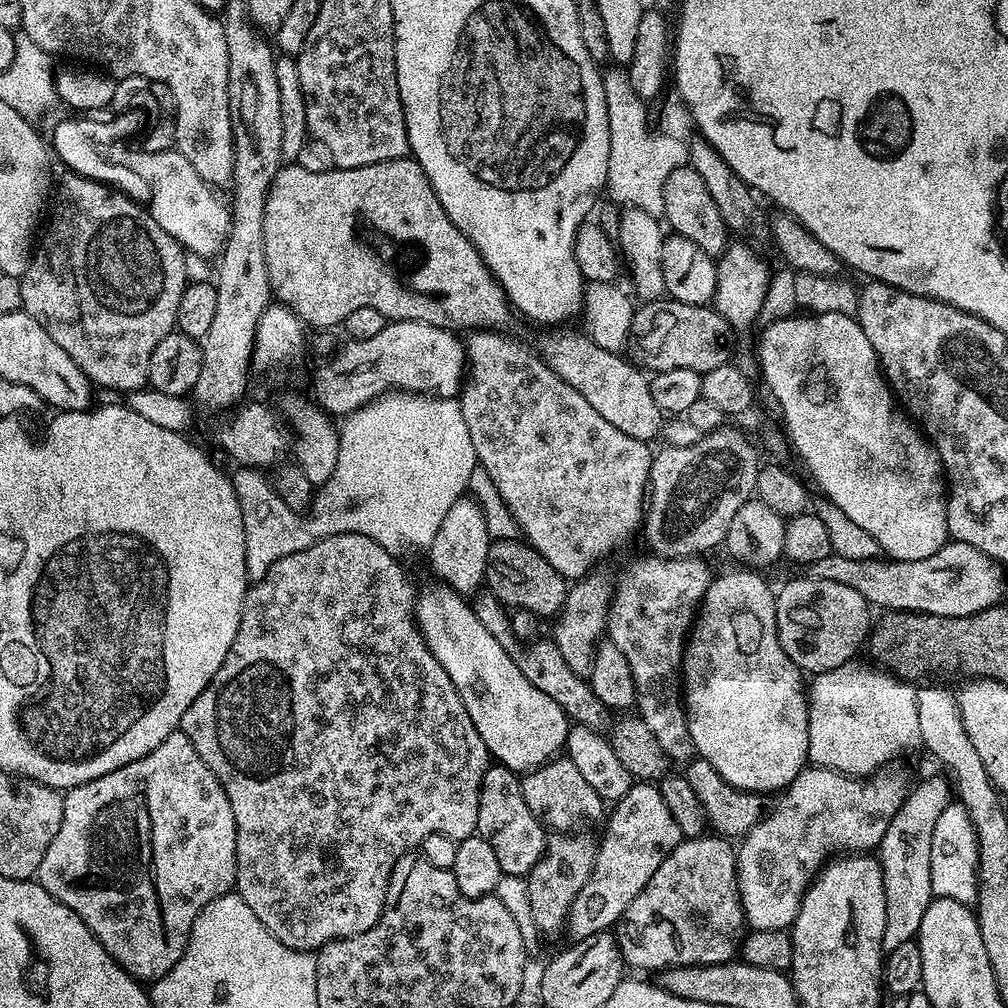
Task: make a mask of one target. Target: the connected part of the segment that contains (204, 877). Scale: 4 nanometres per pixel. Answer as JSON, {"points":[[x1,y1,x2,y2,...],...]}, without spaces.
{"points":[[179,730,171,732,168,737,154,750,150,750,142,758,114,770,110,774,102,774,102,778,94,778,90,782,80,784,76,788,67,789,64,797,64,817,67,820,76,820,76,824,84,824,84,828,72,828,68,836,80,836,84,840,84,872,76,872,76,880,72,880,72,872,60,864,60,872,52,868,52,896,58,902,62,902,70,910,82,918,82,922,92,931,94,938,102,942,102,946,114,958,122,970,126,970,135,980,151,982,160,980,182,958,182,954,188,945,188,936,192,933,194,922,198,914,211,900,217,900,219,896,227,896,233,891,236,882,236,823,234,822,234,810,230,810,230,798,222,790,218,778,198,758,198,750,186,738,186,734]]}

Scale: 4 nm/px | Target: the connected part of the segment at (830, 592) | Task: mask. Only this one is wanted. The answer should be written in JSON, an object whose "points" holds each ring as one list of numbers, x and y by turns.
{"points":[[807,579,792,580,781,592,775,593,776,629,782,650,786,650,788,657,805,673,815,674,847,664,859,648,861,651,870,631,870,605,862,594,858,594,858,590,850,590,850,586,842,586,842,582]]}

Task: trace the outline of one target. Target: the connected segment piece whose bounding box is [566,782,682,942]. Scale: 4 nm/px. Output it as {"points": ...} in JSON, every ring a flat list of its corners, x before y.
{"points":[[633,783,629,792,622,799,615,801,613,808,616,809,613,812,611,809,603,825,603,828,605,827,604,837,599,837,598,840,596,864,592,868,590,878,586,886,582,886,578,898,574,898,572,908,568,912,566,932,569,932,574,939,580,940,579,942,587,941,599,933,609,931,623,917,620,915,623,912,625,915,631,909,636,895,644,889,646,882,650,882,654,870,658,870,662,857,669,856,679,846,682,839,678,830,678,822,674,822,670,810,666,810,666,802,662,802,662,794,655,783]]}

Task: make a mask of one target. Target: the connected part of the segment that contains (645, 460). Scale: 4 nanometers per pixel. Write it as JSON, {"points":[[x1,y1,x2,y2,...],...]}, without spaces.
{"points":[[472,330,467,333,464,340,464,354,466,357,466,379,458,393,462,418,466,418,466,430,470,430,470,442,474,442,474,450,478,464,485,468,490,474,490,479,498,488,498,494,502,496,503,502,509,508,509,513,513,515,523,539,558,570,564,579,569,582,579,581,581,576,588,575,597,567,596,564,607,552,612,552,623,540,628,540,632,536,632,531,641,527,646,507,646,493,648,491,648,475,652,465,653,449,648,449,649,445,638,438,630,438,630,434,622,434,618,426,610,426,574,386,570,386,550,366,545,364,543,359,535,351,532,352,524,344,519,344,514,337,508,336,504,330]]}

